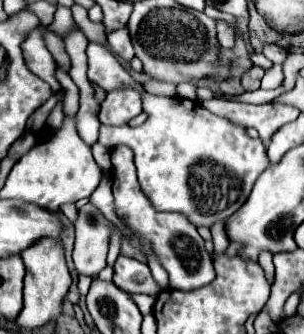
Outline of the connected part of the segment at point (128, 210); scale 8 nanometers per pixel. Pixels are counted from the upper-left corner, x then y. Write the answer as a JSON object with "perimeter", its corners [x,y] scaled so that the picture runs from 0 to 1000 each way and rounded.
{"perimeter":[[[382,437],[368,449],[368,575],[382,605],[382,641],[480,725],[500,737],[533,796],[559,820],[559,856],[605,856],[605,868],[638,868],[691,850],[711,832],[697,766],[671,743],[671,719],[625,659],[579,635],[520,635],[493,599],[461,569],[447,539],[447,497],[434,449],[421,437]]]}

